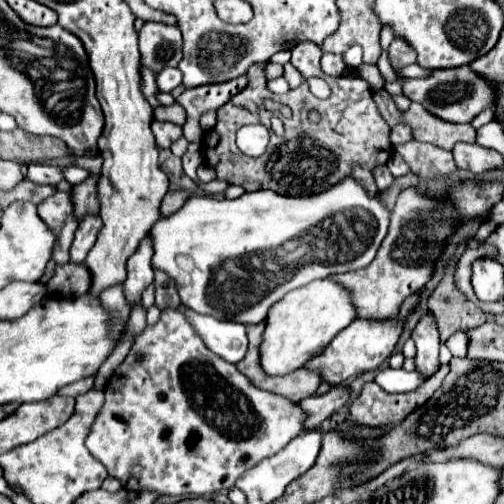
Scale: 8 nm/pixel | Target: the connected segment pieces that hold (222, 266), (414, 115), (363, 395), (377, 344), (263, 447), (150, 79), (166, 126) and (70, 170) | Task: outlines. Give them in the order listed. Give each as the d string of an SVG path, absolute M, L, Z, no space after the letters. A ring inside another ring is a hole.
M346 178L320 194L302 196L302 198L280 196L272 190L244 192L236 200L214 200L208 196L194 196L188 198L188 202L184 202L180 210L170 214L168 218L160 218L152 226L150 230L150 238L154 246L152 268L168 274L176 282L184 306L200 314L210 314L218 320L258 324L266 320L270 306L278 302L286 292L306 286L312 280L326 278L328 274L338 274L368 266L374 260L376 250L388 232L388 222L390 222L390 214L386 212L380 196L370 200L366 190L354 178ZM340 210L352 210L352 214L358 214L360 210L360 214L368 214L368 218L376 222L376 234L372 234L372 246L368 246L368 250L364 250L360 258L352 258L352 262L340 262L340 266L320 266L320 262L304 262L304 266L292 266L292 262L284 262L284 258L280 258L280 250L284 250L282 246L284 242L290 242L292 238L296 238L296 234L304 234L304 230L312 230L312 226L320 226L324 218L332 218L332 214L340 214Z
M386 90L374 92L372 98L380 110L380 116L388 122L390 128L398 124L406 124L412 128L412 136L418 142L430 142L444 150L452 150L452 146L458 142L472 144L476 140L476 130L470 124L444 122L416 102L412 102L408 110L398 110Z
M440 366L440 370L436 374L432 374L432 378L428 378L420 388L412 390L412 392L406 392L406 394L390 394L390 392L384 392L376 382L366 382L362 392L358 394L358 398L350 404L350 420L354 424L366 424L366 426L384 426L393 427L394 424L402 422L402 418L406 418L412 410L416 410L418 406L422 406L442 384L444 376L448 374L448 366Z
M410 296L404 300L400 314L392 320L384 320L384 322L374 322L374 320L354 320L350 326L346 326L344 330L340 330L340 334L336 334L336 338L332 338L332 342L312 360L308 360L302 368L312 370L316 374L320 374L320 378L328 384L340 384L352 376L364 374L364 372L372 372L378 370L384 360L394 352L394 346L400 338L400 332L406 324L406 318L410 314L410 310L416 306L416 296Z
M172 308L164 310L156 326L148 326L142 334L138 334L134 338L134 344L132 344L126 360L116 368L116 372L112 374L112 378L108 380L104 390L106 390L106 402L104 402L102 410L96 414L92 430L86 438L86 448L98 462L102 462L106 466L108 476L120 480L128 492L136 492L136 494L154 492L158 496L206 496L206 494L228 490L236 484L236 480L240 478L240 474L244 474L244 470L250 470L260 460L264 460L272 454L278 454L292 438L296 438L300 432L304 432L306 412L302 410L302 406L288 398L282 398L278 394L256 388L234 364L224 362L220 356L212 354L204 346L200 336L194 332L194 328L186 322L182 310L172 310Z
M142 66L142 74L144 74L144 80L142 80L142 92L144 92L144 96L148 98L148 102L152 104L152 106L158 106L158 102L156 102L156 74L152 72L152 70L148 70L148 68L144 68Z
M155 119L151 122L151 130L156 138L158 148L170 148L182 136L182 128L172 122L161 122Z
M70 164L70 166L64 168L64 178L66 178L70 184L80 184L80 182L84 182L88 176L90 176L88 170L78 168L78 166L74 166L74 164Z

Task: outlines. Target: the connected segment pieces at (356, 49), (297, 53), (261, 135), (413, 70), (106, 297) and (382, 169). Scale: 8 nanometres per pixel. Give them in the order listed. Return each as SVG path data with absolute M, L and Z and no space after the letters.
M350 46L346 52L344 52L344 64L348 68L358 68L363 62L363 51L360 46Z
M300 42L292 48L292 62L302 74L302 78L314 76L314 72L322 72L320 68L320 48L314 42Z
M262 124L243 126L237 131L236 144L246 156L258 157L266 150L268 128Z
M412 64L406 68L402 68L402 70L397 73L397 76L404 78L419 78L427 77L431 74L431 72L431 69L424 69L421 68L418 64Z
M122 284L104 290L104 292L100 294L100 300L104 302L104 308L110 310L112 322L126 322L126 320L128 320L130 310L128 310L128 304L126 304L124 294L122 294Z
M378 166L378 168L374 170L374 180L376 180L376 186L378 186L380 192L390 190L390 186L392 186L392 182L394 182L394 178L392 178L392 174L390 174L390 170L388 170L386 166Z

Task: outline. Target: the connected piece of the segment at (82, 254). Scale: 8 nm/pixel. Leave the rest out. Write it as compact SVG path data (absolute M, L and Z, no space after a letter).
M86 216L78 230L76 230L76 238L72 242L72 248L70 248L70 260L72 262L82 262L88 254L88 250L94 246L96 242L96 234L100 230L102 222L98 216Z

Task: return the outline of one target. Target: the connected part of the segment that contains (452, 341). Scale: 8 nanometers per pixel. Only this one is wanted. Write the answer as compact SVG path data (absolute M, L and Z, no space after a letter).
M458 330L456 334L452 334L448 340L446 340L446 346L450 348L452 356L466 356L468 354L468 334L466 330Z

